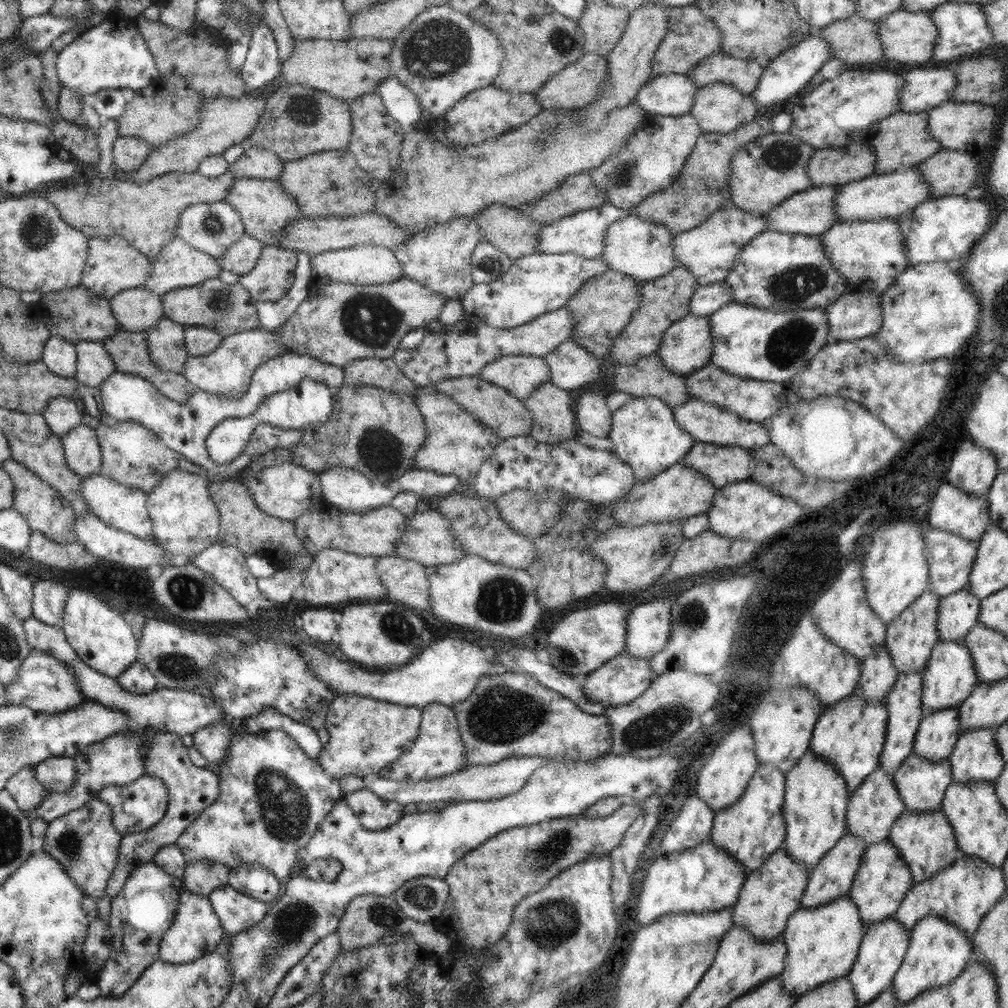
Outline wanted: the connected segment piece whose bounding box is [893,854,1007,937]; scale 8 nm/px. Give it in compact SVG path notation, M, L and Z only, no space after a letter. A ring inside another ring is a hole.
M962 854L948 868L939 870L922 882L914 883L893 916L911 930L919 920L933 914L951 922L968 937L973 937L984 915L1004 897L1006 887L1001 868L981 858Z

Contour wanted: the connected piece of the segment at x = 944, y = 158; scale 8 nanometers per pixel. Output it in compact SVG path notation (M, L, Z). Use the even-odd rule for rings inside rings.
M941 148L919 163L918 168L924 182L930 186L930 200L942 196L965 196L978 180L978 157L964 151Z

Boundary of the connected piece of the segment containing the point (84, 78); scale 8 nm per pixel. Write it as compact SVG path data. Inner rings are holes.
M111 13L108 20L78 32L66 48L57 54L57 77L63 86L89 99L102 89L146 88L158 75L155 58L130 18Z

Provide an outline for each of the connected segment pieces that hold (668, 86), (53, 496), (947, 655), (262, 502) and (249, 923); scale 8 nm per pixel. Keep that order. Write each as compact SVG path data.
M688 74L655 75L641 87L634 101L646 114L680 116L691 112L697 89Z
M13 459L4 461L1 467L10 475L14 485L14 510L17 510L26 519L32 531L41 532L60 544L77 541L76 515L71 504L55 488L45 483L35 472Z
M939 640L931 650L932 656L927 661L924 674L924 694L922 694L923 710L944 710L958 707L970 696L974 688L981 682L974 669L974 661L970 651L965 647L965 641Z
M286 462L280 466L264 467L248 479L243 480L243 484L252 493L260 510L282 520L296 520L313 504L323 499L318 474L293 462Z
M230 885L215 888L207 897L227 937L240 935L240 932L255 927L266 916L269 905L240 894Z

